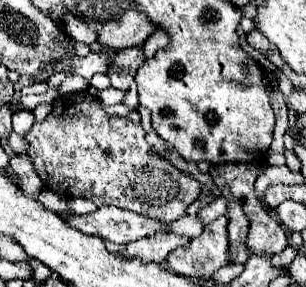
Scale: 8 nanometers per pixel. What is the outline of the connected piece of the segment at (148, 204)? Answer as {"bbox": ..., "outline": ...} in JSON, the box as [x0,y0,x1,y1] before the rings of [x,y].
{"bbox":[24,92,204,222],"outline":[[[90,92],[56,98],[48,118],[36,122],[24,138],[28,142],[28,156],[32,158],[34,170],[44,182],[44,188],[60,194],[66,200],[76,196],[92,198],[92,202],[98,206],[120,206],[154,220],[174,222],[186,214],[186,208],[200,196],[204,188],[204,184],[194,180],[192,174],[172,166],[146,142],[146,132],[140,126],[138,114],[132,114],[132,118],[110,118],[102,110],[100,100],[96,96],[90,98]]]}

